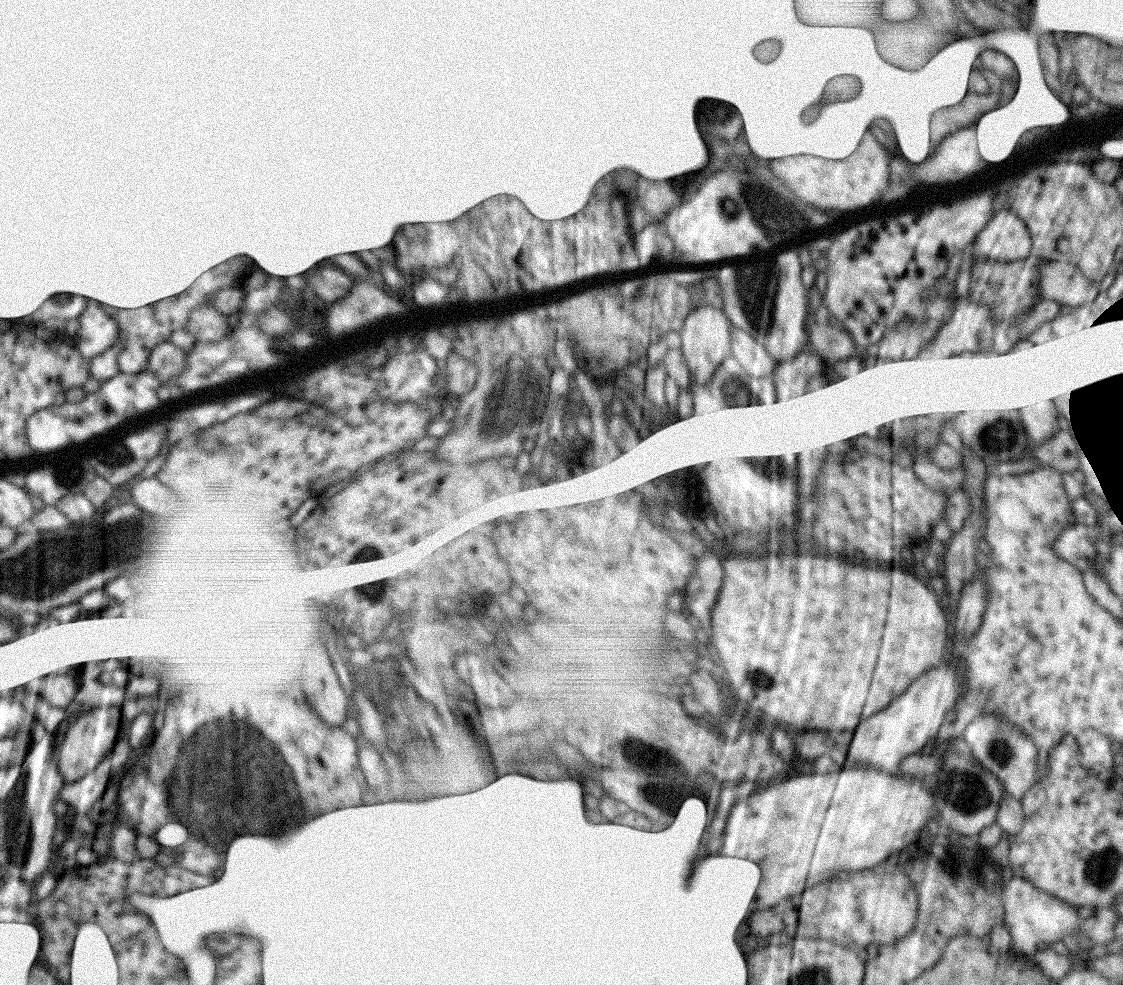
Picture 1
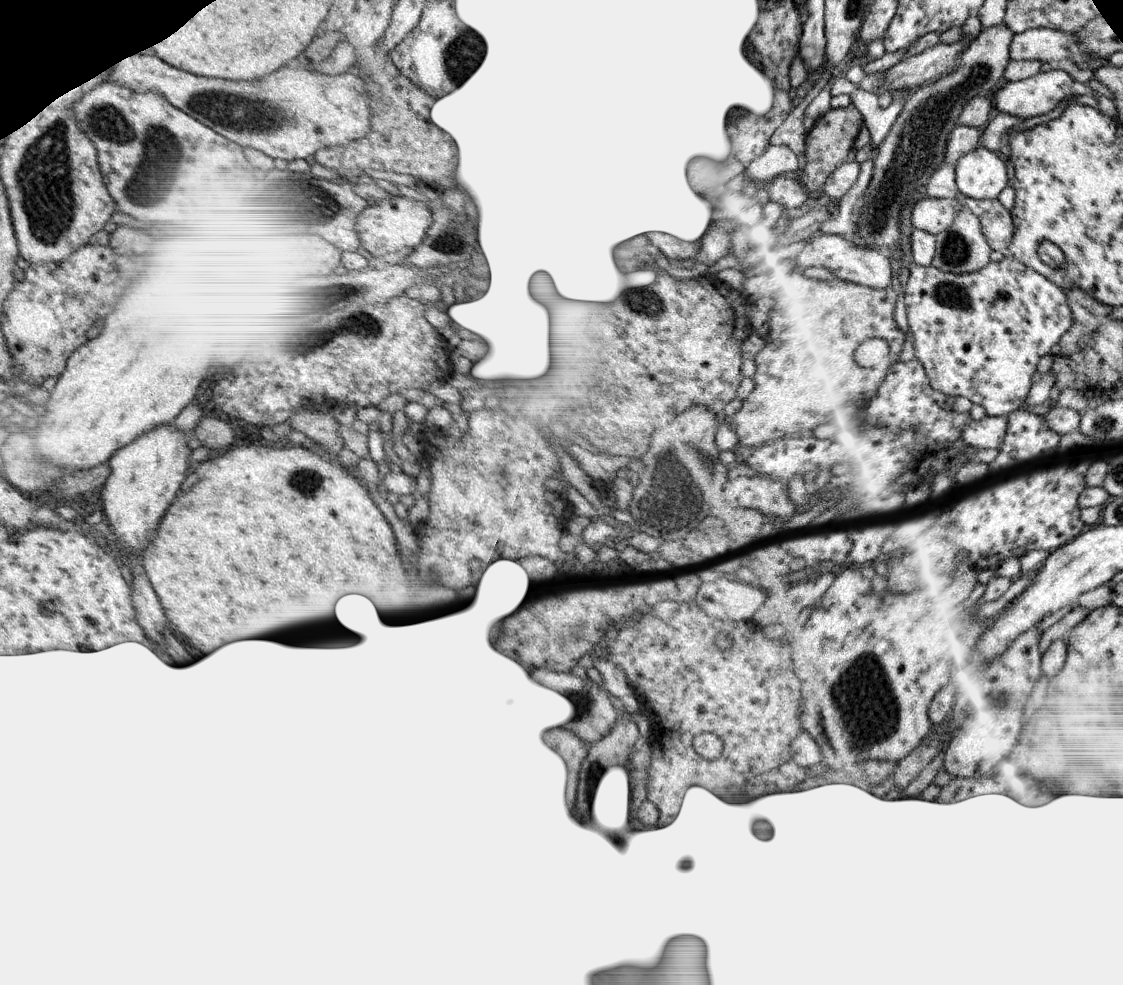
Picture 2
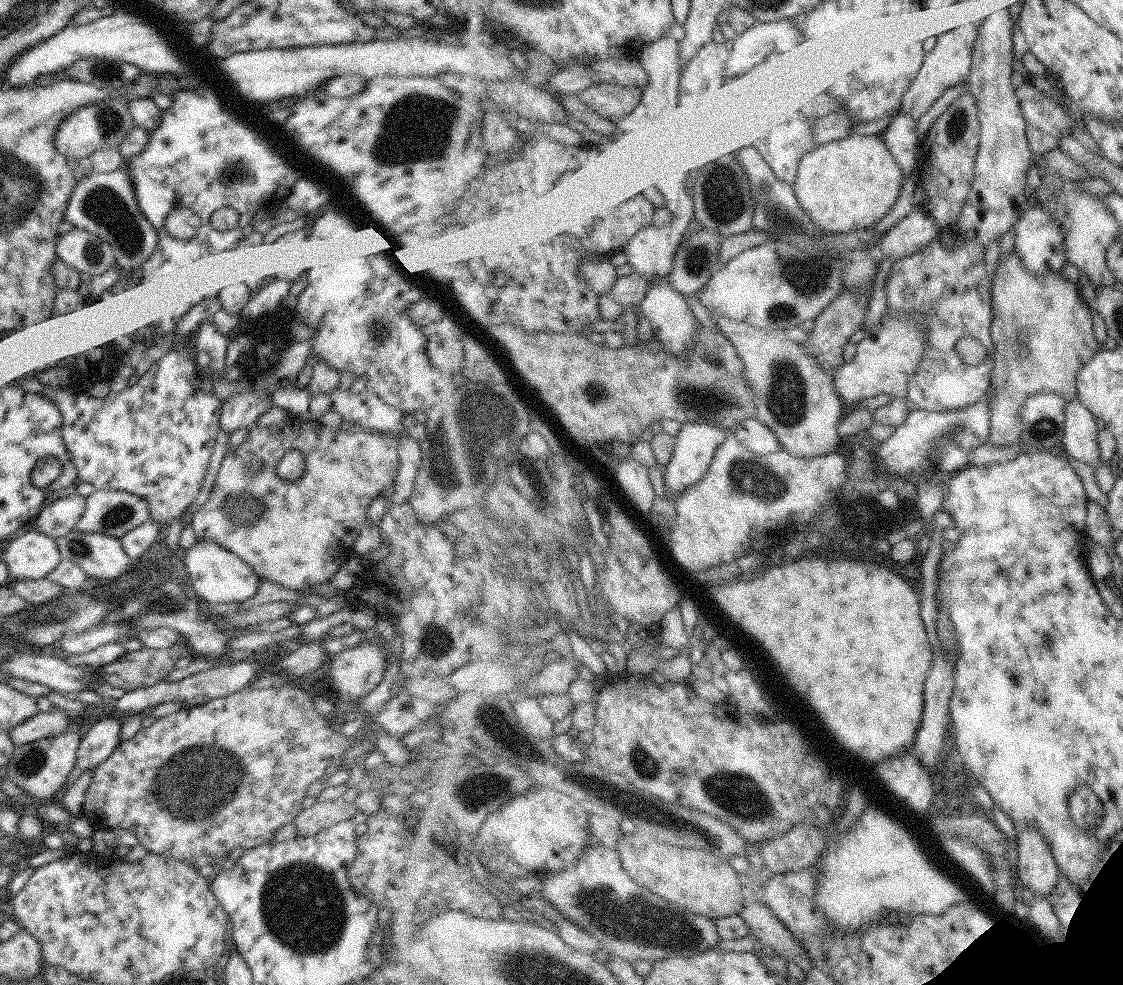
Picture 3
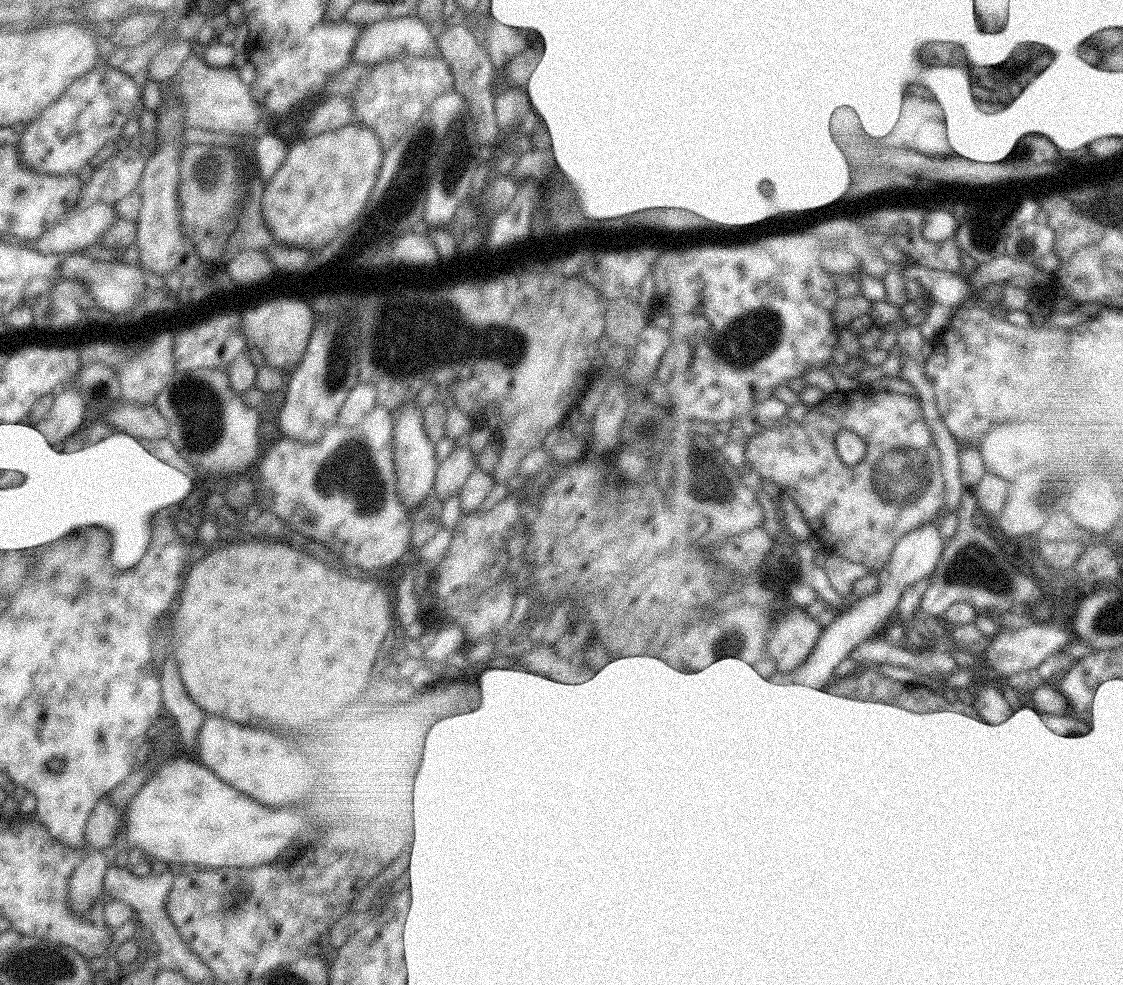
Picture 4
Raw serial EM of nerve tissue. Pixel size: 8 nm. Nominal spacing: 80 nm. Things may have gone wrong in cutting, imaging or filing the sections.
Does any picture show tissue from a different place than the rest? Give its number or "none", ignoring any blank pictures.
none

